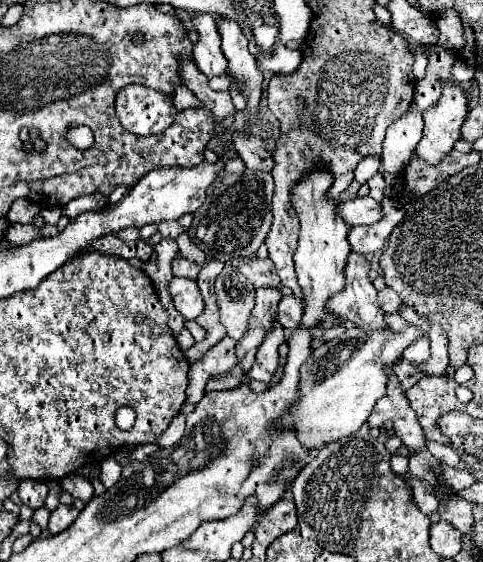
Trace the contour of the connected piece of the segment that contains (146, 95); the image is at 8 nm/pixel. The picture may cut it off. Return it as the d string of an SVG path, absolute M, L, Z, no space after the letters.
M128 85L116 97L116 113L128 131L136 135L154 135L174 121L174 103L160 91Z

